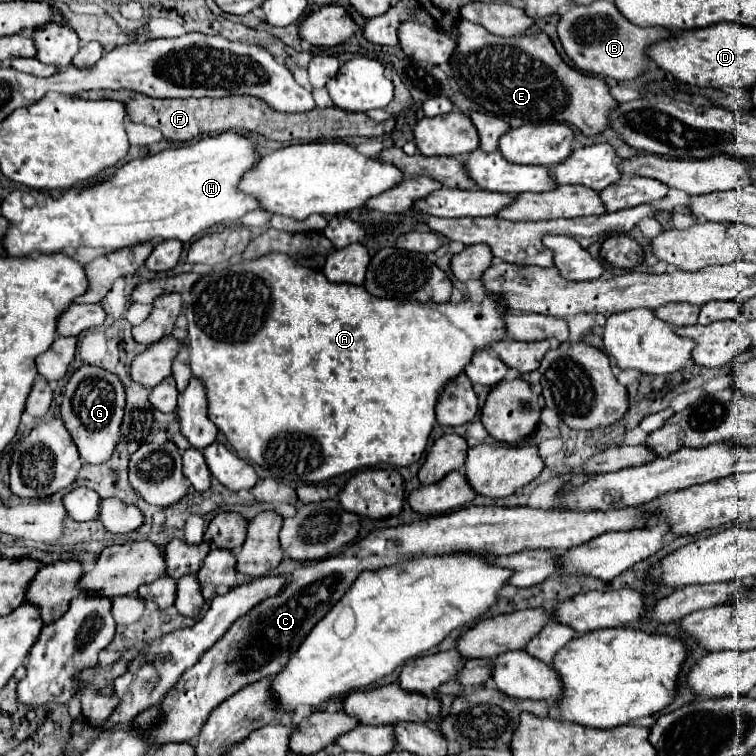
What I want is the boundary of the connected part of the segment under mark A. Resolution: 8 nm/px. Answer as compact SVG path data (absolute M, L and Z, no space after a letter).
M273 253L273 255L263 255L259 259L253 259L253 261L247 261L247 263L235 263L235 265L227 265L225 269L213 269L205 275L201 275L201 279L195 283L195 287L187 293L187 299L185 299L185 315L187 315L187 321L189 321L189 329L187 329L187 345L189 345L189 353L191 353L191 373L193 377L199 377L199 381L203 381L205 385L205 391L207 391L207 401L209 401L209 419L217 425L219 431L223 431L223 435L227 437L229 445L233 451L237 453L245 453L249 461L257 463L259 467L271 471L275 477L279 479L287 479L287 481L299 481L299 483L319 483L319 481L327 481L331 477L337 477L337 475L343 475L343 473L349 473L349 471L355 471L355 469L363 469L363 467L375 467L379 463L385 463L385 465L391 465L391 467L407 467L411 463L415 463L417 459L421 459L425 447L427 447L427 439L429 439L429 433L431 433L431 427L435 423L435 403L437 403L437 393L439 389L449 381L453 379L455 375L459 375L465 365L471 361L471 355L477 347L487 347L499 339L505 337L505 327L503 327L503 321L501 321L501 305L491 297L491 295L485 295L485 301L481 305L477 303L471 303L469 299L467 301L461 301L457 305L453 303L419 303L418 301L395 301L395 299L379 299L371 293L365 291L363 285L347 285L347 283L331 283L327 281L327 277L321 273L321 271L315 271L315 269L309 269L309 267L303 267L301 263L297 263L295 259L283 255L283 253Z

